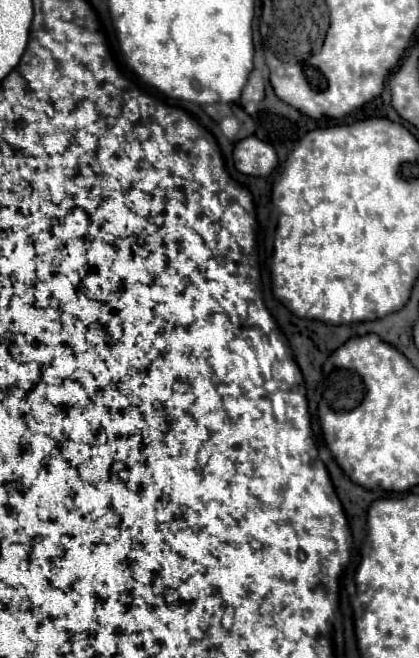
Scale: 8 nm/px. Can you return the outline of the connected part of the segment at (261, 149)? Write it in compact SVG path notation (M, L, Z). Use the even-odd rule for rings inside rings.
M247 136L235 144L235 168L249 176L269 176L278 166L275 148L257 136Z

